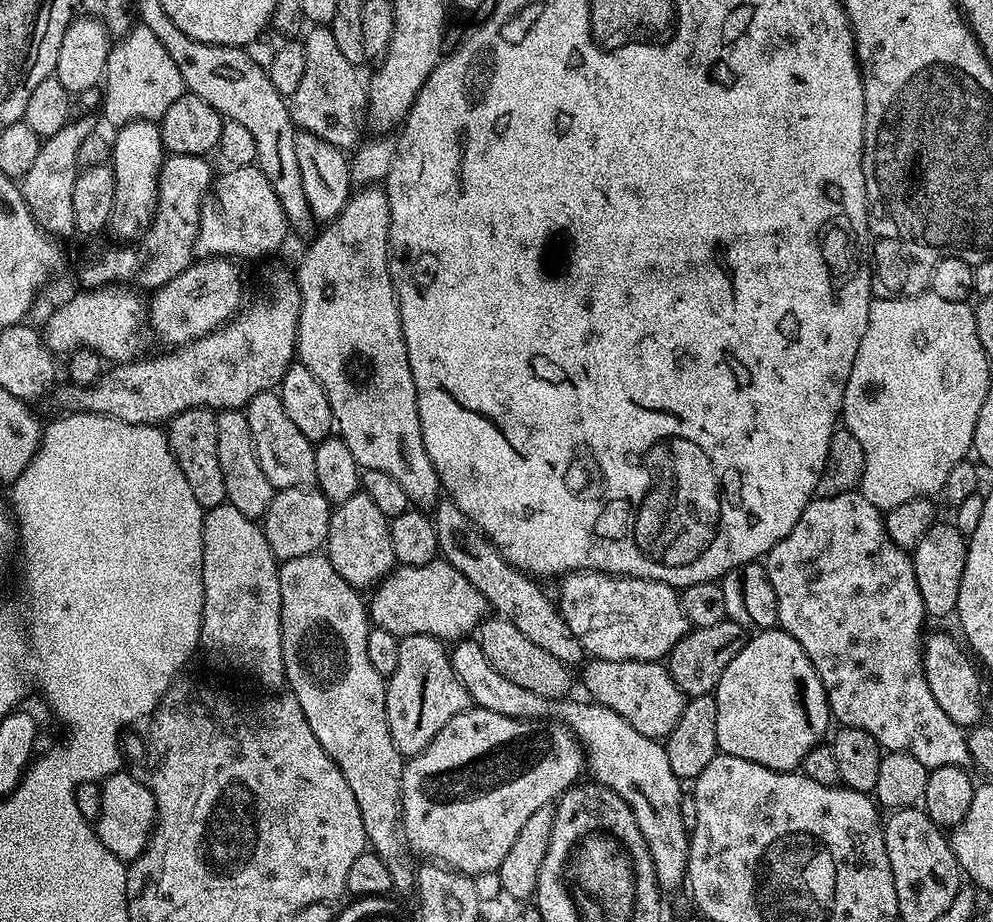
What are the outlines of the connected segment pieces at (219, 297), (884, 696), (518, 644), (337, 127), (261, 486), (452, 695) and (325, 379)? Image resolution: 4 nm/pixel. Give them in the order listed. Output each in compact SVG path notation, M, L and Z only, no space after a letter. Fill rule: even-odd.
M200 258L178 278L155 289L150 296L150 328L168 346L179 346L200 340L217 332L245 307L244 280L228 258Z
M859 491L847 492L834 498L825 496L813 498L806 506L806 510L802 510L802 518L798 518L794 530L790 530L790 534L786 534L786 538L779 540L770 549L763 565L768 572L770 586L774 586L774 594L778 602L779 627L783 631L789 632L798 642L798 646L802 646L802 650L806 650L814 670L818 670L818 678L822 678L822 686L828 695L828 708L837 725L866 730L866 734L870 734L879 742L881 749L910 754L914 758L918 758L918 762L922 762L922 766L926 766L929 770L942 767L963 769L969 763L968 737L965 729L950 722L950 718L946 718L946 714L942 711L942 706L938 706L934 694L930 694L930 686L926 682L924 673L924 649L922 635L920 636L920 631L924 628L924 620L926 621L926 613L922 594L918 590L918 578L914 574L911 555L905 549L898 547L890 538L890 534L886 534L881 509L875 508L869 500L864 499Z
M489 618L480 625L478 639L482 654L490 662L490 666L494 666L498 674L510 678L510 682L551 700L563 700L571 693L568 692L572 688L569 665L558 662L558 658L554 658L550 650L542 650L542 646L530 642L530 638L526 638L526 634L522 634L522 630L514 626L514 622L503 618Z
M312 26L302 43L306 50L306 71L302 83L290 98L292 120L301 132L308 132L322 142L341 150L352 150L361 143L360 127L366 124L368 92L366 80L360 77L361 69L346 62L334 42L331 27Z
M220 410L216 412L218 422L218 463L222 466L222 478L226 481L226 501L234 506L234 510L242 510L246 518L259 521L270 506L274 489L270 478L262 474L262 466L258 462L258 454L254 450L254 438L250 434L250 422L247 415L240 410Z
M405 636L401 639L398 670L387 677L386 718L394 746L400 755L411 758L421 752L431 740L458 714L468 711L470 701L466 686L454 672L451 655L445 645L432 636Z
M373 186L370 188L364 188L357 191L355 195L349 199L346 207L342 209L339 216L335 220L331 221L327 225L328 228L320 237L317 235L315 239L311 241L312 245L304 252L304 257L300 260L300 269L294 273L294 279L296 281L296 287L300 290L300 321L298 322L298 330L296 331L296 355L299 363L306 366L306 370L310 370L310 374L314 374L314 378L318 378L318 382L322 382L322 390L326 390L326 398L330 402L330 410L332 411L332 418L335 427L338 429L338 435L344 439L346 446L350 446L350 454L354 454L354 458L359 462L361 469L364 470L382 470L382 474L390 474L390 478L394 478L394 482L398 482L398 486L402 486L402 490L406 490L406 498L409 505L416 510L432 510L435 509L438 501L442 496L442 489L440 486L440 479L438 474L434 470L434 462L430 462L430 454L426 454L426 442L422 442L422 426L420 425L420 419L418 418L418 394L414 390L414 374L410 372L410 362L408 361L408 355L406 354L406 342L404 341L404 335L402 334L402 322L400 321L400 304L396 300L396 288L392 284L392 275L390 274L390 266L388 265L388 235L390 234L390 206L388 205L388 194L383 187Z

